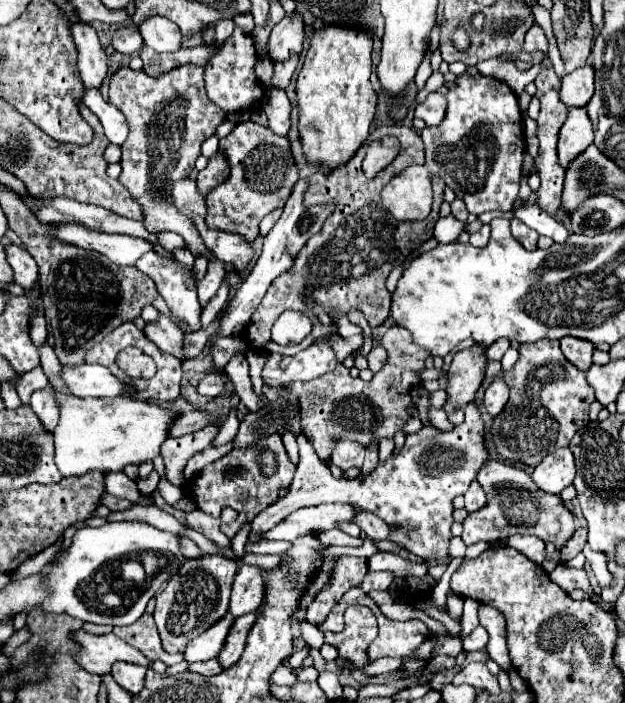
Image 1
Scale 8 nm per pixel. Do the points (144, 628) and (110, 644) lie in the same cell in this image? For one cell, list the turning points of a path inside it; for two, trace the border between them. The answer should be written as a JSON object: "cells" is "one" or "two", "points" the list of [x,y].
{"cells":"two","points":[[112,633],[130,644],[130,646],[137,648],[146,658],[153,661]]}

